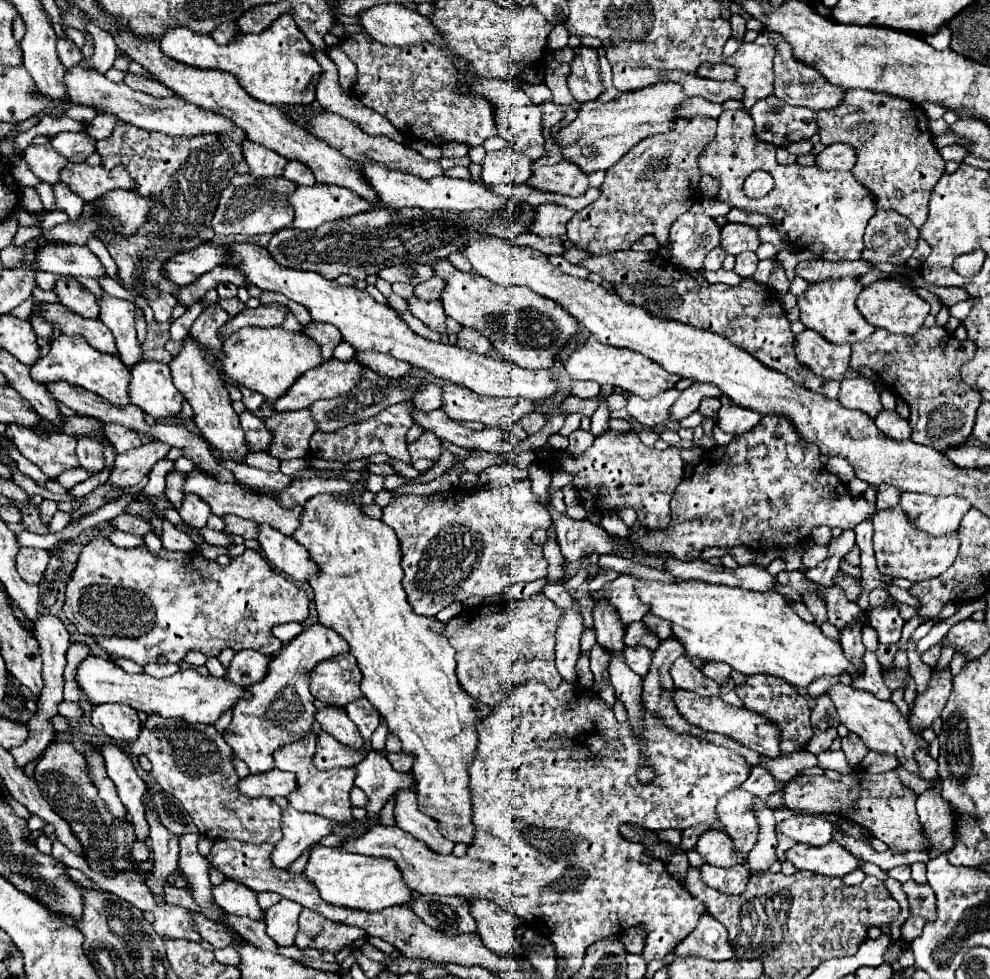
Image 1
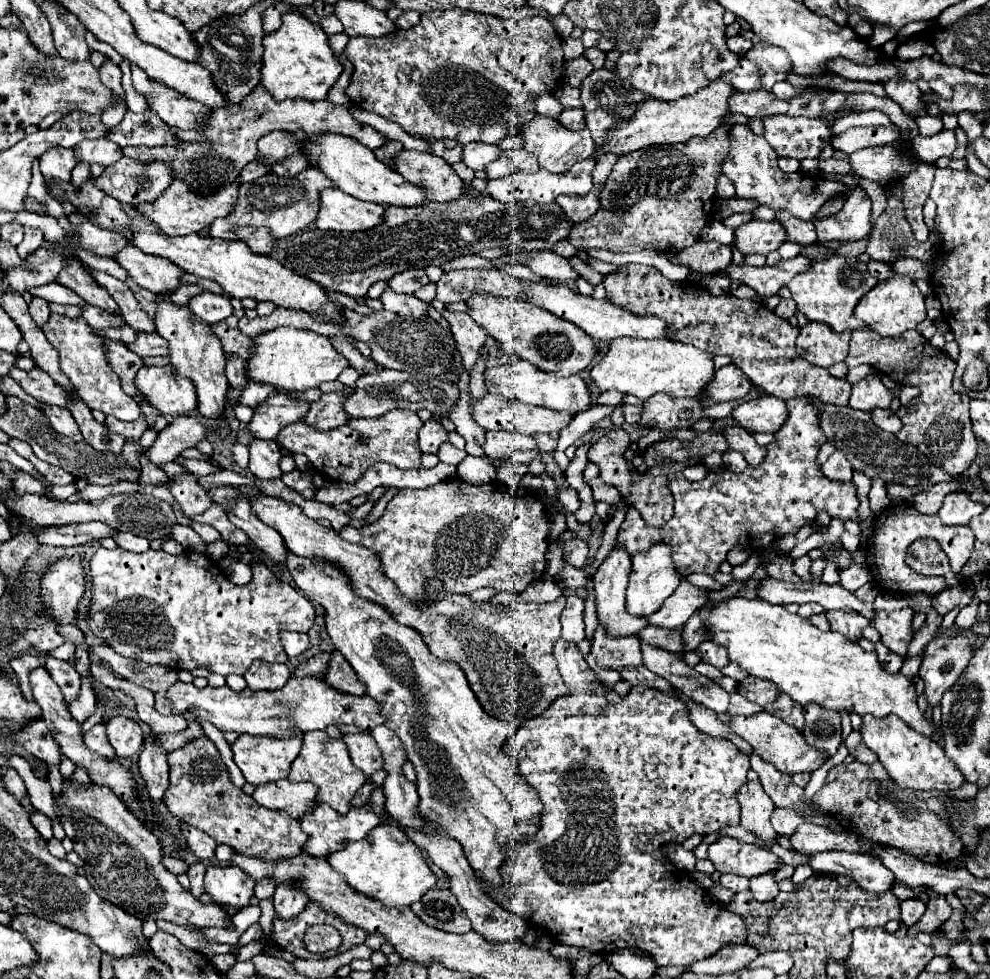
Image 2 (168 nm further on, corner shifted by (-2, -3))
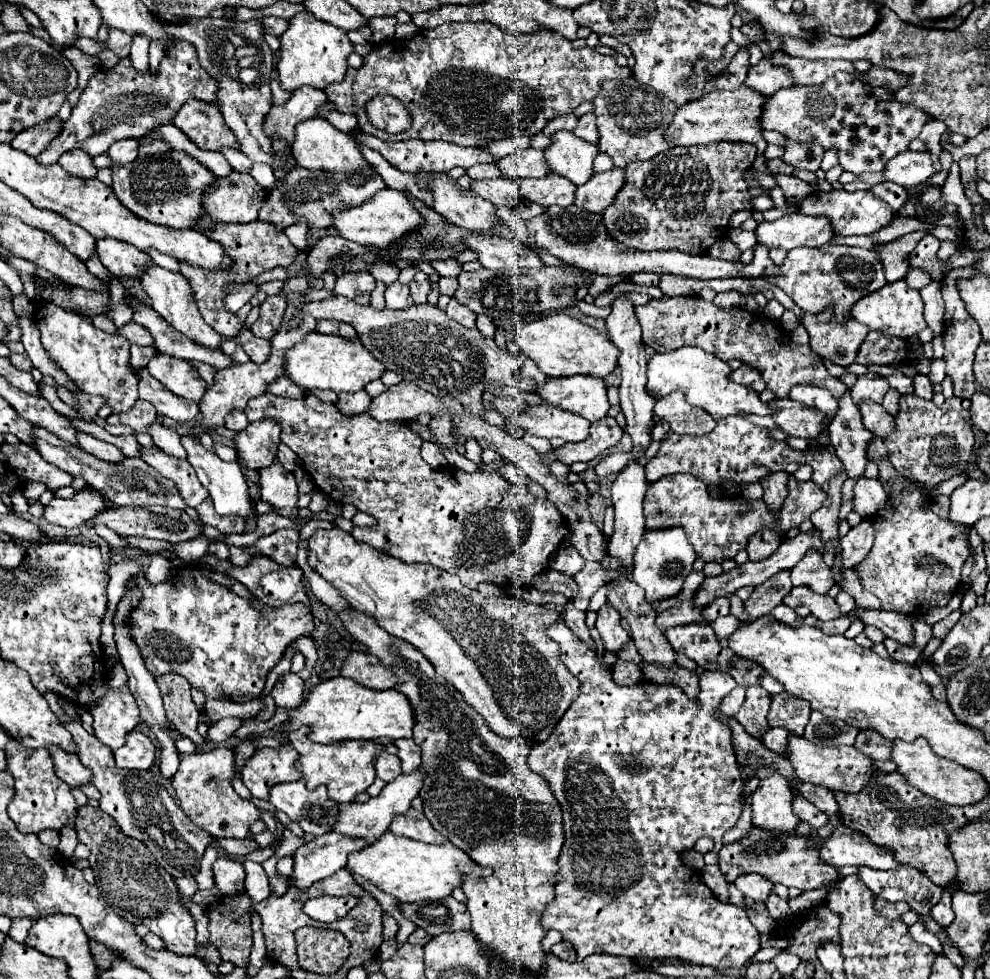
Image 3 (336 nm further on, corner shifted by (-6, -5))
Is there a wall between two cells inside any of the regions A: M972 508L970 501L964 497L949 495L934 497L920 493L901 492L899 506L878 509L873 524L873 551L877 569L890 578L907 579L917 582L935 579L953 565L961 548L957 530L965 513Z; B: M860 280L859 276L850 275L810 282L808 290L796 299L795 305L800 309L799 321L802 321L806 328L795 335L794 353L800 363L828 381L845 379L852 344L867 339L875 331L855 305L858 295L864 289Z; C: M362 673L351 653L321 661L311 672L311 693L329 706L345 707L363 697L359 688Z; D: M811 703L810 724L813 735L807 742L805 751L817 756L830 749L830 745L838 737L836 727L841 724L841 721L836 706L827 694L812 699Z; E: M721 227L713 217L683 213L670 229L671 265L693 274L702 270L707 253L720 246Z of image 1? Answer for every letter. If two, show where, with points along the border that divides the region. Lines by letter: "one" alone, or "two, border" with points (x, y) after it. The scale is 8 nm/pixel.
A: two, border (899, 505), (910, 521), (930, 534), (938, 536), (945, 532), (956, 532)
B: two, border (806, 328), (817, 330), (827, 340), (835, 344), (847, 343), (850, 346)
C: one
D: one
E: one

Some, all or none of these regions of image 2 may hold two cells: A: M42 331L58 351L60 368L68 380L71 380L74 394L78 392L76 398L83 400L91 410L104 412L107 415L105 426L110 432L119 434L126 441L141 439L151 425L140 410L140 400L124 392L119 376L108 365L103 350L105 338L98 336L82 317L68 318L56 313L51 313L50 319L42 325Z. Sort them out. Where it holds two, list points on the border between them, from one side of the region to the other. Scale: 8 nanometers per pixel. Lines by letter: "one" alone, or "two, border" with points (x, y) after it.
A: two, border (107, 415), (112, 414), (117, 419), (122, 420), (133, 420), (142, 415)

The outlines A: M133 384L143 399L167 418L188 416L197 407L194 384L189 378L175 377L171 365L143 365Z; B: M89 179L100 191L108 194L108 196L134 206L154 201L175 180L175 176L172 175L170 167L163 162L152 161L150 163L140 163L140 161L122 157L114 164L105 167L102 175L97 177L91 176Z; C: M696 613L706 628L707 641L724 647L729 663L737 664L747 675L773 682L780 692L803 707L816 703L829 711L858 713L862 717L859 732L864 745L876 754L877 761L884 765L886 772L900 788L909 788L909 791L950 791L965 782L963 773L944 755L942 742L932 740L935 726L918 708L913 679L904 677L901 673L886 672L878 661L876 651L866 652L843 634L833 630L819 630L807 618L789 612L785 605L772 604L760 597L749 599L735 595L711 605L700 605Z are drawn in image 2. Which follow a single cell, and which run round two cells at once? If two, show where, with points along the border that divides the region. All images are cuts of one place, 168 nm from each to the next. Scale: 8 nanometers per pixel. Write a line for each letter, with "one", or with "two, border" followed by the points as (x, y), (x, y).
A: one
B: one
C: two, border (861, 716), (870, 714), (879, 718), (883, 715), (895, 714), (910, 727), (931, 738)

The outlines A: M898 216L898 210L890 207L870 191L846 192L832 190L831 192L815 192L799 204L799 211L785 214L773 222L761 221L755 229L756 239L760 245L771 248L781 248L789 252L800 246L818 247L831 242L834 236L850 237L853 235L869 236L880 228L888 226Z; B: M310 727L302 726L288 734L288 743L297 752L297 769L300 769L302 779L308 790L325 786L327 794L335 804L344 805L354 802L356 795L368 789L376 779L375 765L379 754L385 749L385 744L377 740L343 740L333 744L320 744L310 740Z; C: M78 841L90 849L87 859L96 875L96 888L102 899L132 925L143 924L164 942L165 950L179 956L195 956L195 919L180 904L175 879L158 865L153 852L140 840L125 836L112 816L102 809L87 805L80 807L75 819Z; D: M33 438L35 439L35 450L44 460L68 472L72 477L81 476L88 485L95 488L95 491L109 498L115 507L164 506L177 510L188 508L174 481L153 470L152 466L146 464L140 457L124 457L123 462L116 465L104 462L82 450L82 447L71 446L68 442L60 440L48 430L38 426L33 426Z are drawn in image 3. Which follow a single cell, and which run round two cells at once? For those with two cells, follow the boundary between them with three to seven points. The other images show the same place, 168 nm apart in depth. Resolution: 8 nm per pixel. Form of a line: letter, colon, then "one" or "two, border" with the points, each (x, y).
A: two, border (799, 211), (808, 215), (825, 215), (832, 229), (837, 234)
B: one
C: one
D: one

